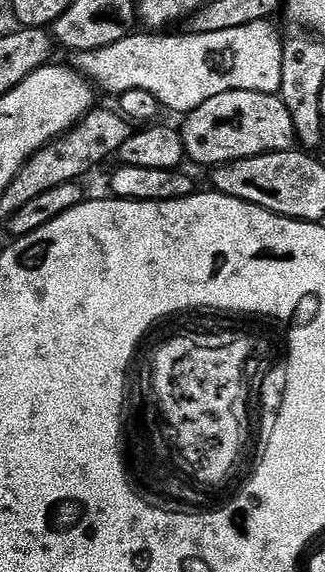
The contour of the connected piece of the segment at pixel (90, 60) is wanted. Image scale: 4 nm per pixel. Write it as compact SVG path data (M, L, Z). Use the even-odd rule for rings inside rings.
M269 21L239 25L239 29L223 29L219 33L184 33L185 35L169 35L173 33L130 33L123 41L115 41L115 45L107 45L94 51L79 51L72 56L71 63L80 71L94 88L110 91L113 97L120 97L131 89L144 89L161 102L162 108L178 111L181 117L190 111L199 109L203 101L211 101L211 97L219 97L219 93L232 91L254 91L275 95L280 92L283 81L283 35L273 28Z

